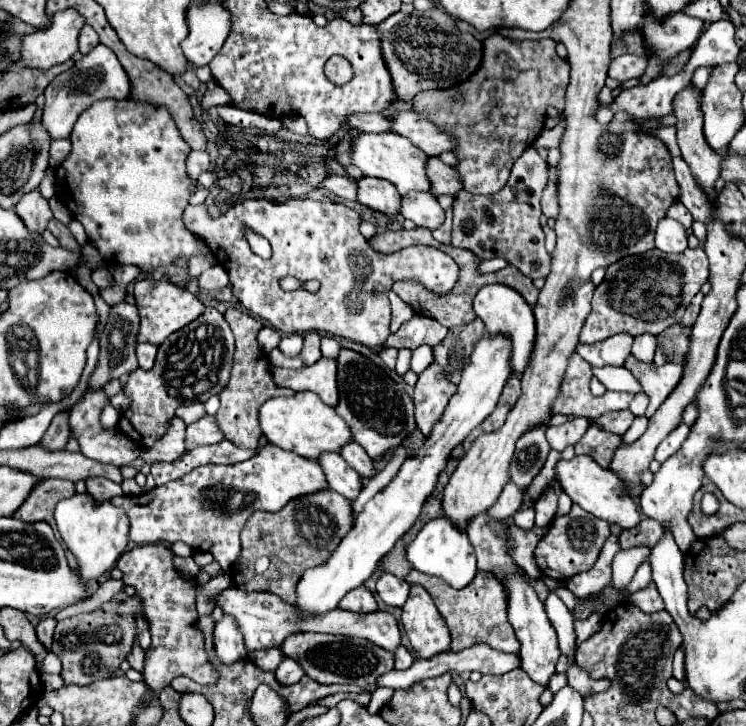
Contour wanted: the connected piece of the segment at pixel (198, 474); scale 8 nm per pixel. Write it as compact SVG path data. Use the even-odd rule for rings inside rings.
M269 443L267 447L261 447L259 453L255 457L251 457L249 461L235 463L235 465L197 467L177 481L169 481L167 485L155 487L151 491L135 495L135 497L121 495L121 497L111 499L111 503L125 509L125 513L129 515L129 519L131 519L129 541L131 543L147 545L147 543L165 541L167 545L171 545L175 541L183 541L183 543L191 545L195 551L211 553L215 557L215 561L219 561L221 569L229 571L241 551L239 533L253 511L267 509L269 513L275 513L275 511L281 511L285 507L285 503L289 503L291 499L297 499L301 495L311 495L321 489L329 489L329 487L327 487L325 473L317 461L309 461L305 457L299 457L297 453L289 453L289 451Z

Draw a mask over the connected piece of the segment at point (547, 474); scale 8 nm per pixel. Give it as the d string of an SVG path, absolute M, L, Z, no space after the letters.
M549 451L549 457L543 465L543 469L539 471L539 475L533 479L533 483L529 485L529 489L525 491L525 497L523 497L523 505L533 505L537 501L537 497L541 495L541 491L551 485L555 481L555 465L557 465L557 459L561 459L561 453L559 451Z

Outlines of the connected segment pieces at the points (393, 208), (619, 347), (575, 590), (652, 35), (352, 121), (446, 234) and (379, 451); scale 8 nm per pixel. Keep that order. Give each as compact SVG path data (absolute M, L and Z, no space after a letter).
M365 177L365 179L357 181L357 185L359 185L359 203L363 203L375 211L381 211L385 215L399 213L401 195L395 191L393 183L375 179L375 177Z
M621 333L593 345L579 343L576 352L593 367L623 365L631 353L631 343L633 343L633 337Z
M609 535L609 539L605 541L605 547L601 549L601 555L599 555L597 563L587 573L579 573L567 579L565 587L575 597L587 597L587 595L599 593L611 581L611 559L613 559L613 555L617 551L621 551L619 537L617 535Z
M647 9L643 37L645 37L647 51L649 51L649 67L645 75L639 79L641 85L647 85L649 81L657 79L663 67L675 55L689 49L697 41L703 27L705 23L701 19L689 17L685 13L675 13L667 17L665 21L655 21Z
M369 113L369 115L351 115L347 119L349 127L367 131L367 133L377 133L377 131L391 131L389 127L389 117L381 113Z
M447 209L445 223L433 231L433 237L435 237L437 241L441 241L441 243L449 243L449 239L451 239L451 215L453 215L451 209Z
M341 349L337 357L337 367L339 405L335 407L335 411L351 427L355 441L369 453L373 461L377 461L385 451L399 447L403 439L407 439L415 431L413 399L405 393L401 385L385 377L373 361L351 349Z

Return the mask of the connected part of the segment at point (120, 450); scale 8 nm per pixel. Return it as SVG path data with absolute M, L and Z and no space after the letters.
M103 389L99 391L91 391L91 393L85 393L83 399L71 409L71 415L69 415L69 429L71 429L71 437L75 437L81 445L81 453L89 459L95 459L95 461L101 461L101 463L113 463L117 467L123 467L123 465L131 465L137 457L139 457L139 447L127 437L127 435L121 435L121 431L117 427L111 427L111 429L105 429L99 421L99 415L101 415L101 409L109 403L109 399L105 397Z

